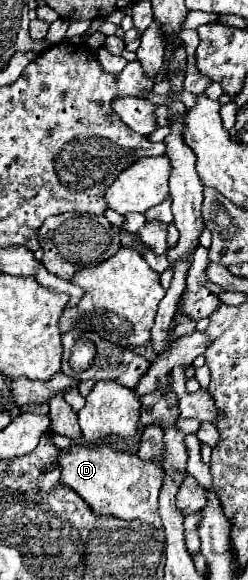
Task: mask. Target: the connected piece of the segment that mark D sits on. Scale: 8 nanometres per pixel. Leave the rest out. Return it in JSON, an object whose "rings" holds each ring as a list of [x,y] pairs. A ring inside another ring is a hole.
{"rings":[[[74,446],[72,450],[62,450],[60,452],[60,468],[62,476],[60,482],[64,486],[70,486],[84,498],[84,502],[92,508],[94,514],[100,516],[114,516],[120,520],[140,520],[140,522],[150,522],[156,528],[162,528],[162,520],[158,516],[158,494],[164,484],[164,470],[158,462],[144,462],[136,454],[128,452],[116,452],[110,446],[96,446],[96,448],[86,448],[86,446]]]}

